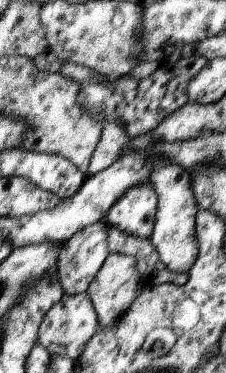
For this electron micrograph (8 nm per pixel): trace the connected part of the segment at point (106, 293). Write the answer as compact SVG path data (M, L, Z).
M110 253L86 291L98 315L100 329L107 330L112 328L122 315L127 313L127 310L130 309L131 304L142 293L143 289L144 285L141 283L136 259L132 256Z

